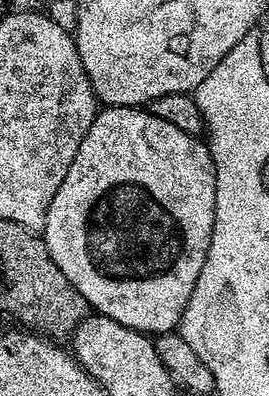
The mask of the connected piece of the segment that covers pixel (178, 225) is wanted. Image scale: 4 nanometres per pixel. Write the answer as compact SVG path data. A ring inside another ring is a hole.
M129 105L99 108L88 135L80 139L74 165L68 167L60 191L56 191L48 207L44 240L56 267L84 295L95 314L116 319L116 323L147 335L169 333L181 326L184 307L192 299L192 287L200 279L200 267L204 267L212 243L216 211L216 167L209 144L198 140L202 139L172 127L155 113ZM86 161L92 172L102 169L110 184L107 195L114 197L118 193L118 213L110 209L106 197L78 197L78 181L86 177Z

